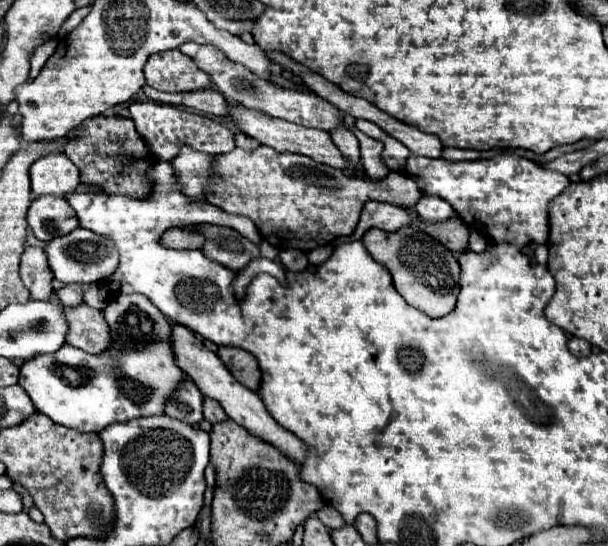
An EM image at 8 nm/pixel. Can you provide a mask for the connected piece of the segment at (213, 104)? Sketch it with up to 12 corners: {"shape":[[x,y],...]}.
{"shape":[[157,92],[161,104],[179,104],[213,116],[227,116],[221,92]]}

